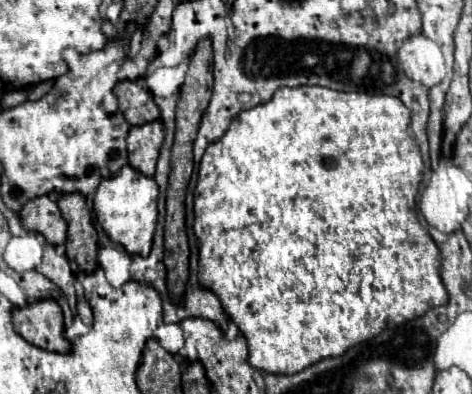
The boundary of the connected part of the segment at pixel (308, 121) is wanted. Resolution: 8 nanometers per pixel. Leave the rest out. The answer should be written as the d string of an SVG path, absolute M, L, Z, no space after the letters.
M317 85L281 87L267 103L241 111L233 117L225 135L207 145L199 163L199 181L193 193L193 231L199 243L199 283L219 295L225 315L233 319L241 335L247 339L249 363L253 367L275 375L293 375L325 357L343 355L349 347L379 335L387 325L391 325L391 321L393 325L401 325L425 315L431 307L447 305L449 295L439 275L439 249L427 229L417 221L415 199L423 179L423 161L419 147L409 133L409 121L409 109L393 95L345 93Z

